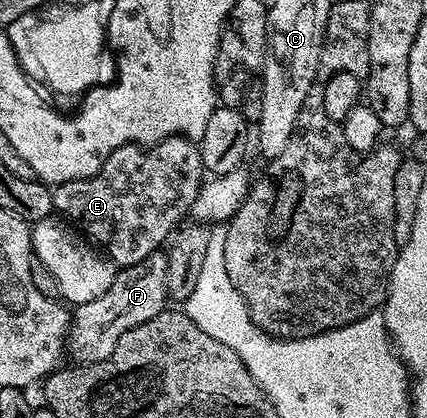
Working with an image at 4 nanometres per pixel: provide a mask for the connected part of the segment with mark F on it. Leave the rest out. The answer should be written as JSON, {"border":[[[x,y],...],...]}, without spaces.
{"border":[[[165,252],[153,253],[140,259],[140,263],[119,268],[115,281],[104,295],[84,302],[73,310],[70,332],[64,346],[68,357],[74,360],[71,362],[83,366],[108,359],[108,355],[116,351],[120,335],[124,335],[124,331],[132,331],[132,327],[140,327],[140,323],[148,323],[148,319],[156,319],[156,315],[167,308],[169,296],[170,264]]]}

